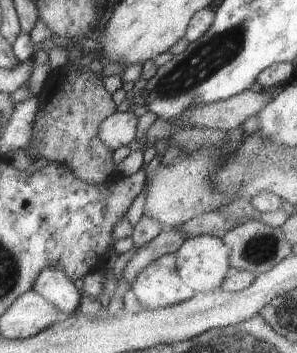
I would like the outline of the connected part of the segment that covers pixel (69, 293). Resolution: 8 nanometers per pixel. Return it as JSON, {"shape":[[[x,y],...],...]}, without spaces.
{"shape":[[[49,265],[38,278],[35,289],[56,302],[67,317],[78,311],[82,291],[75,287],[75,280],[63,265]]]}

